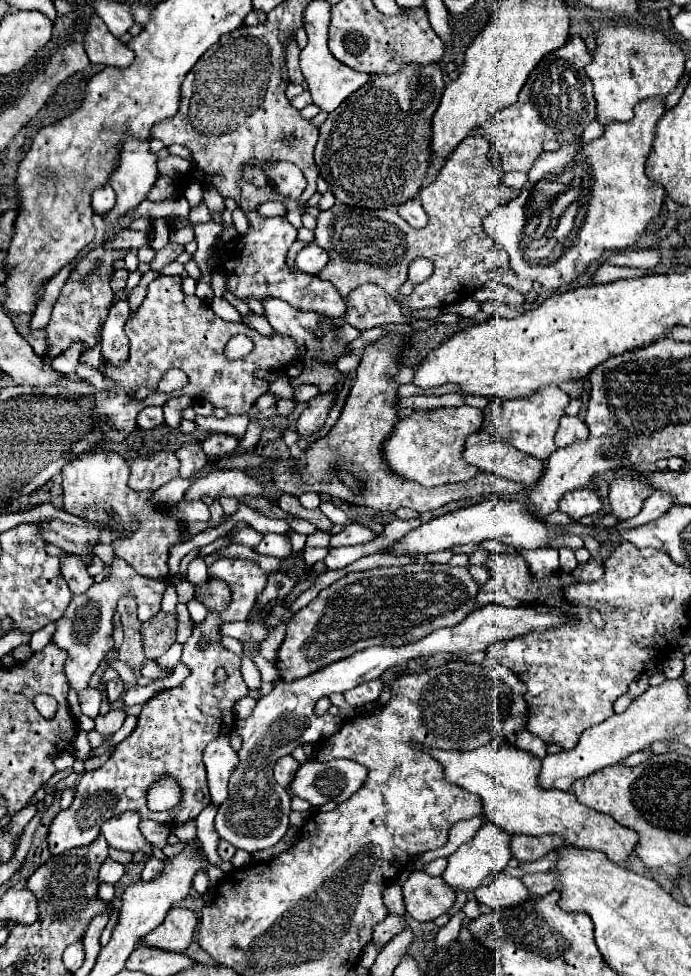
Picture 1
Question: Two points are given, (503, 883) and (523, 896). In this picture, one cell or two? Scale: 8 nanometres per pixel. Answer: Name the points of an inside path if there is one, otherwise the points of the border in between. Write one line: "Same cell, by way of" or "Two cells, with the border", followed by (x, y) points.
Same cell, by way of (511, 891)

